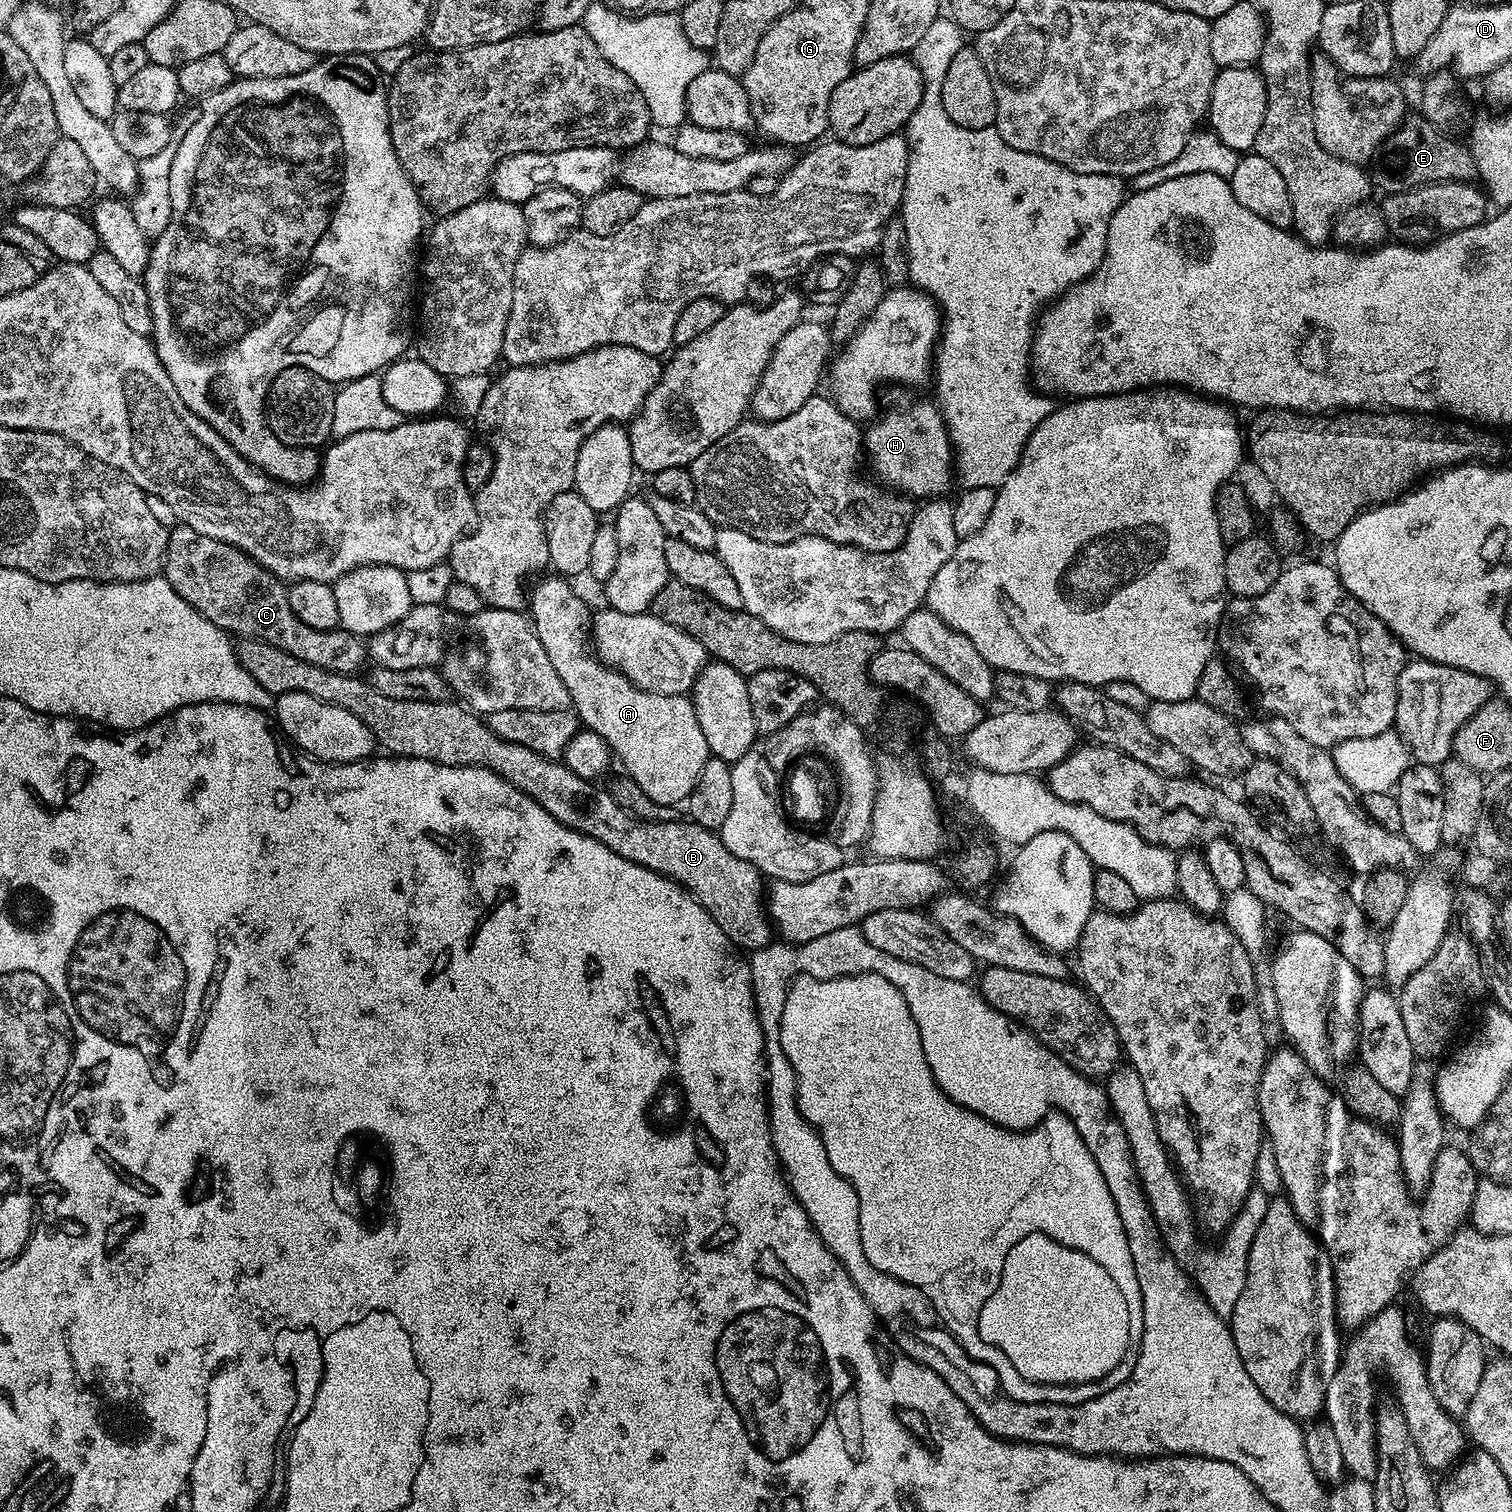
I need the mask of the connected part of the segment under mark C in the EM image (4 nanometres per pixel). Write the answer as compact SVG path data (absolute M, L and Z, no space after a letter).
M173 527L168 534L168 549L164 555L162 575L186 603L198 610L198 614L202 614L210 622L214 622L214 626L233 637L261 640L270 646L278 646L278 650L286 650L286 654L294 654L294 658L302 658L302 662L310 662L310 666L322 666L322 670L334 670L347 676L359 673L364 660L366 664L366 644L361 637L342 627L314 630L314 626L306 626L306 622L302 622L302 618L298 618L298 614L290 610L285 581L279 580L255 558L233 544L206 538L206 534L198 534L198 530L193 528Z

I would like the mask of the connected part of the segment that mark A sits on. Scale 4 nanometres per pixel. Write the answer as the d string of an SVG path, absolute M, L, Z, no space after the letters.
M559 574L551 575L545 575L540 578L545 580L537 579L537 584L531 585L530 619L536 627L536 633L546 654L550 654L550 662L554 662L554 670L558 670L558 678L566 682L566 690L572 699L571 707L579 717L579 723L587 731L598 734L607 742L615 759L617 756L624 763L623 771L631 776L634 782L638 782L638 786L642 786L646 798L654 798L654 802L659 804L683 805L694 790L698 774L702 774L702 766L706 766L710 755L706 746L706 734L702 734L702 726L698 726L696 707L687 695L667 696L647 692L634 686L634 682L625 678L617 668L601 664L590 651L590 644L586 639L594 615L593 609L588 609L587 602L568 585L571 583L565 577Z

